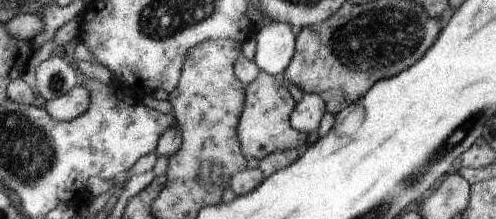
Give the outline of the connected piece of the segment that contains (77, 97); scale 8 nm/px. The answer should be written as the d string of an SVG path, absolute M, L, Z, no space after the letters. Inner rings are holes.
M76 85L68 94L44 103L43 109L57 121L71 121L88 110L90 96L82 85Z

